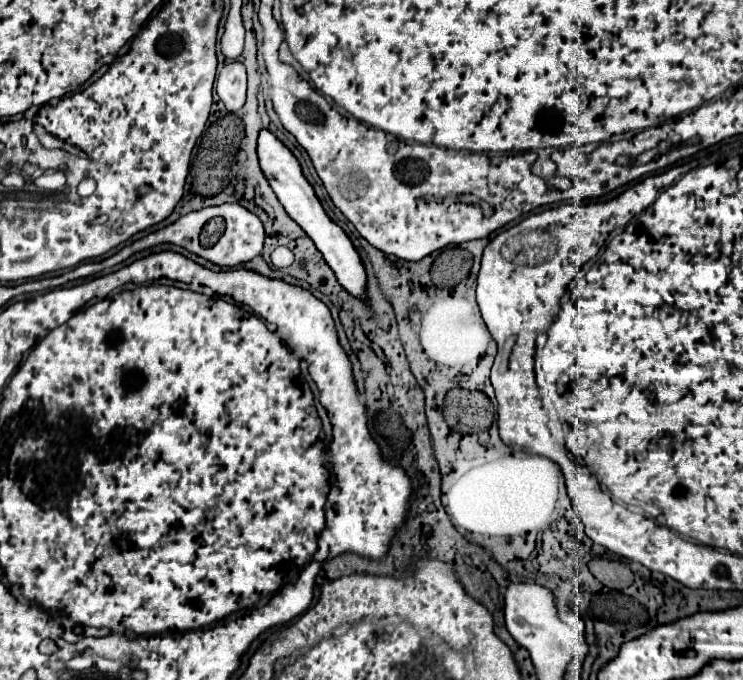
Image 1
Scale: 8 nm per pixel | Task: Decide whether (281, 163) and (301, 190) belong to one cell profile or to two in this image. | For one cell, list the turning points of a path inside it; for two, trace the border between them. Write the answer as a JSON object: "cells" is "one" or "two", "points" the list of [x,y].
{"cells":"one","points":[[291,178]]}

